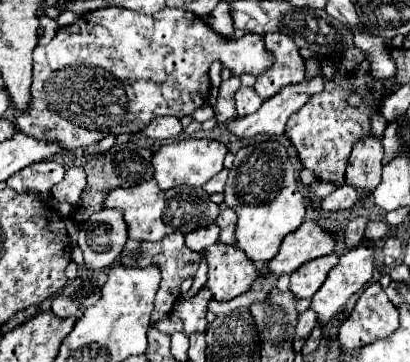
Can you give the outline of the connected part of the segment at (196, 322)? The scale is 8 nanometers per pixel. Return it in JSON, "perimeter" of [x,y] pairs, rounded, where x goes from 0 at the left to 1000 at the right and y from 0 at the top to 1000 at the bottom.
{"perimeter":[[[490,793],[485,809],[476,809],[471,820],[441,826],[427,837],[422,870],[432,870],[446,898],[451,898],[451,925],[461,931],[476,914],[500,914],[505,909],[505,843],[515,831],[515,804],[505,793]]]}

